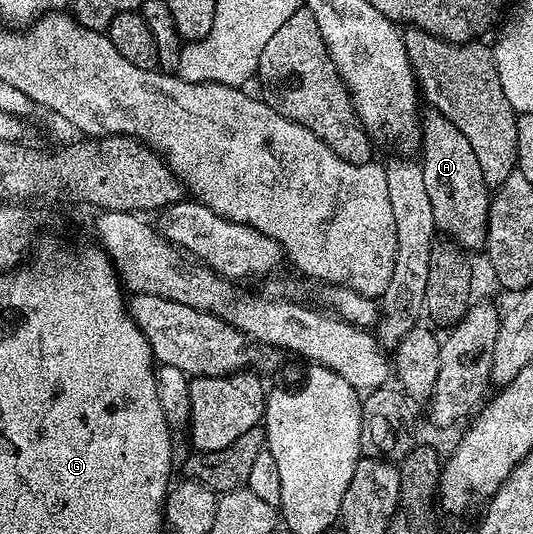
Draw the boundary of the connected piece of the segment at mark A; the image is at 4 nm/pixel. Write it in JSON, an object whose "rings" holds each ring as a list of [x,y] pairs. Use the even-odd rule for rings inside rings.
{"rings":[[[436,111],[421,114],[421,133],[420,164],[424,175],[424,188],[428,190],[428,199],[432,199],[435,230],[459,245],[463,251],[481,250],[486,243],[492,189],[484,179],[484,171],[480,171],[480,163],[472,152],[472,146],[460,131],[460,127],[456,127]]]}

